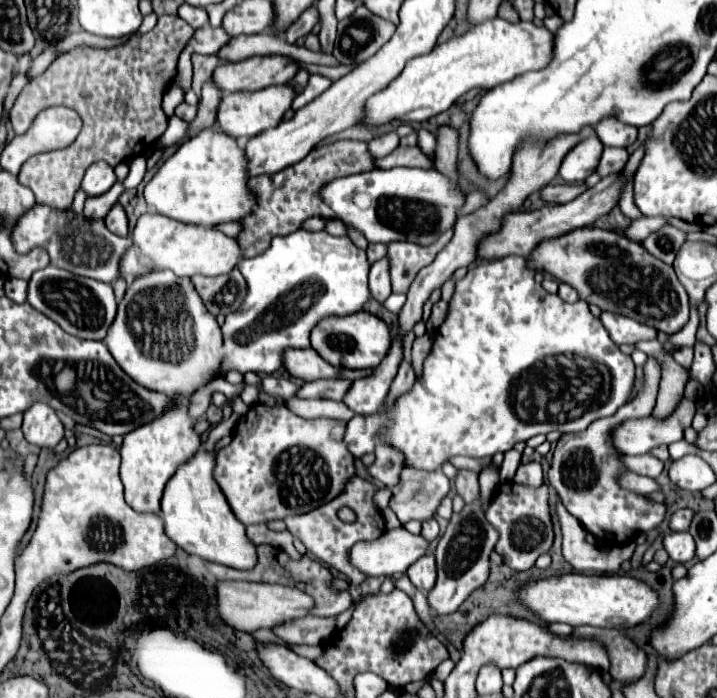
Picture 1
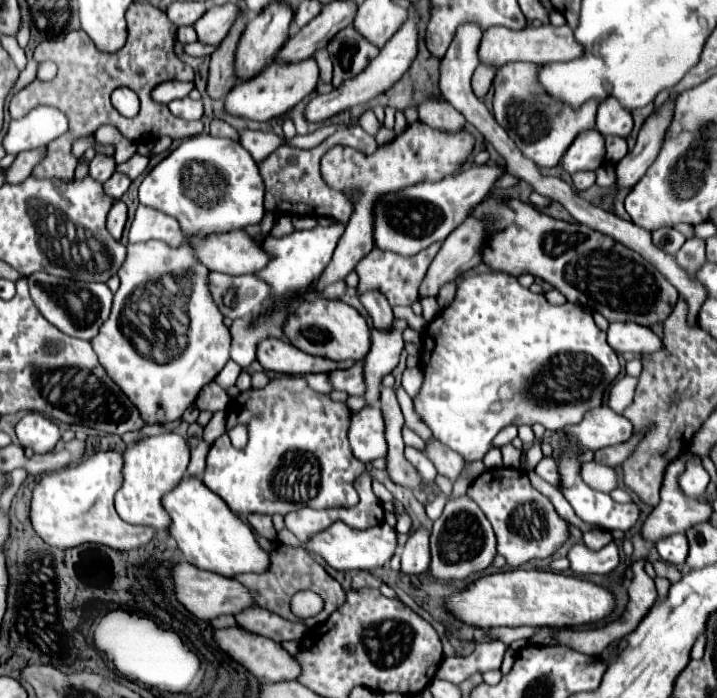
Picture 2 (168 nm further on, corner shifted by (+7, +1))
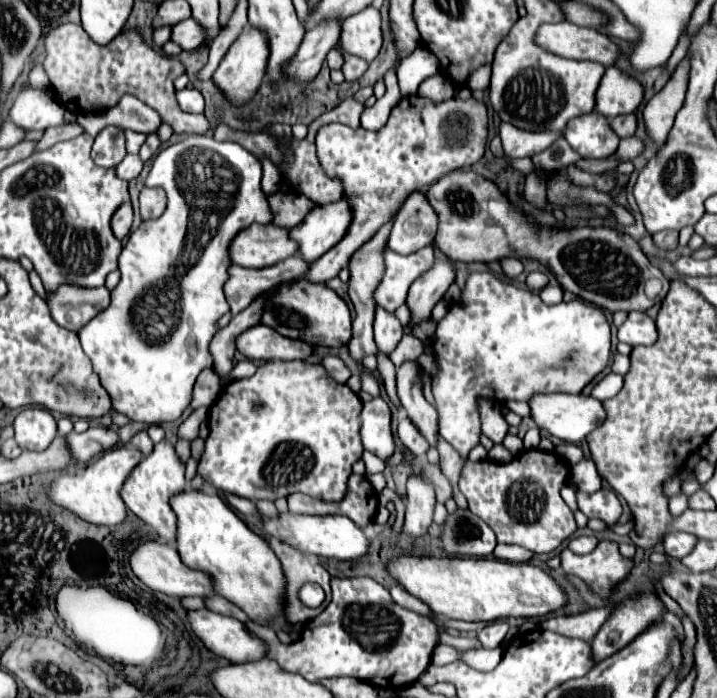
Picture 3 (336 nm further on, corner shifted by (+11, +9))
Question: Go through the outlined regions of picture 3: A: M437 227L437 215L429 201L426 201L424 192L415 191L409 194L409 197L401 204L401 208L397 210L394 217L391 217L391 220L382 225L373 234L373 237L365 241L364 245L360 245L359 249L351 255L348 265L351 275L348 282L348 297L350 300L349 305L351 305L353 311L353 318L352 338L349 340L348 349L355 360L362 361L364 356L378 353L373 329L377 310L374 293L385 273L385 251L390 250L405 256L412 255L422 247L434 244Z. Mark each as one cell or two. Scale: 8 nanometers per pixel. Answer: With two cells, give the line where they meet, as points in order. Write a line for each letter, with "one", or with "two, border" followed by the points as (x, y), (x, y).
A: two, border (394, 217), (387, 242), (388, 249)

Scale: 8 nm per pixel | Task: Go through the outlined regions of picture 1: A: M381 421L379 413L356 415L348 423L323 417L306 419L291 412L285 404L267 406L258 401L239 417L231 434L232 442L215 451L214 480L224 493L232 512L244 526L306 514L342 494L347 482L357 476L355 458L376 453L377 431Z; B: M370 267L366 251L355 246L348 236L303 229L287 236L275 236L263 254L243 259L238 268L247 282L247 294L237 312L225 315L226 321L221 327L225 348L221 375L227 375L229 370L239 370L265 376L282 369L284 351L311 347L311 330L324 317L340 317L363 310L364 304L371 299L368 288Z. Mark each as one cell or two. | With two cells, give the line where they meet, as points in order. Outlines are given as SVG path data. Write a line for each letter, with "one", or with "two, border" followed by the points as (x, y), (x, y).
A: two, border (347, 423), (344, 431), (344, 444), (355, 457)
B: one

